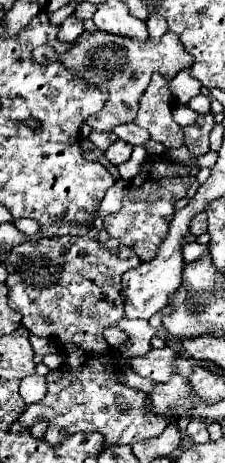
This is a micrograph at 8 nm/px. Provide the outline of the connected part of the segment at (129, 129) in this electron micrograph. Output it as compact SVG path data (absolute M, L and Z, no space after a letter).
M119 124L119 126L115 126L113 130L111 130L117 138L121 138L121 140L125 140L125 142L129 142L129 144L133 144L133 146L143 146L147 140L149 140L149 134L143 130L143 128L139 128L137 124Z

